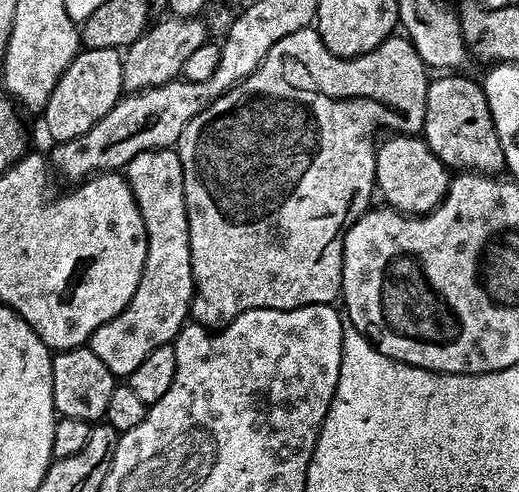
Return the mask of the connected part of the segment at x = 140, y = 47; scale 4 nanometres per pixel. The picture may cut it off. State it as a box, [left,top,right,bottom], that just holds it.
[122,19,209,93]

